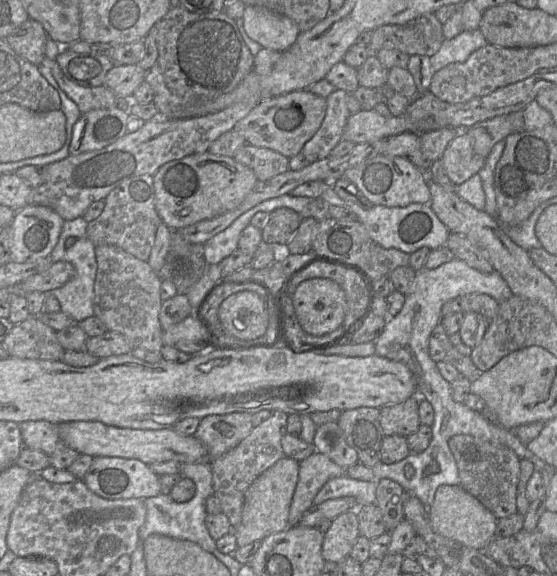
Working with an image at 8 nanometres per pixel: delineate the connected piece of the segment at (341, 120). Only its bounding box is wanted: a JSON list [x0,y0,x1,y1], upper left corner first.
[301,89,351,162]

